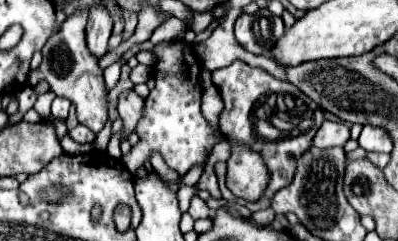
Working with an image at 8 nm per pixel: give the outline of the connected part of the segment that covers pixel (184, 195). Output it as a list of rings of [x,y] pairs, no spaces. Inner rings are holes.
[[[179,186],[177,200],[179,200],[179,208],[181,208],[181,212],[187,212],[187,208],[189,208],[189,200],[195,196],[195,192],[197,192],[195,186]]]

